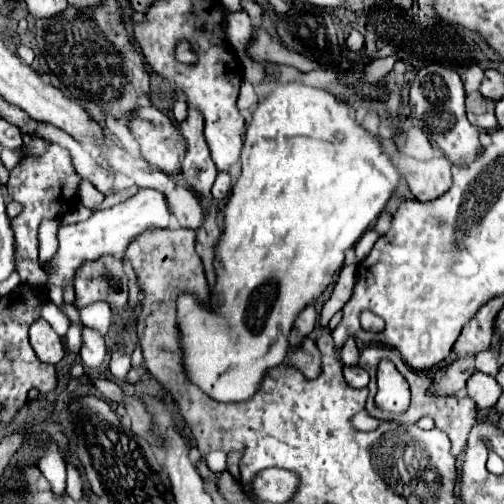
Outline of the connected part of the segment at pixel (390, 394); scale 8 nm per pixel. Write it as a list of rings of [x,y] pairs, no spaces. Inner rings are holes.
[[[380,360],[378,364],[378,394],[376,406],[384,412],[402,414],[410,406],[410,388],[404,376],[390,360]]]

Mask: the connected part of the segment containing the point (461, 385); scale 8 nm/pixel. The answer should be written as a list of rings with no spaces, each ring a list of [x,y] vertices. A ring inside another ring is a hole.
[[[468,354],[464,358],[456,358],[454,362],[448,362],[440,366],[432,380],[432,392],[436,394],[456,394],[466,388],[468,378],[476,370],[474,366],[474,354]]]

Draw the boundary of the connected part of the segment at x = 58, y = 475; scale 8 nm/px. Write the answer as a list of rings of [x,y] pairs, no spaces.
[[[48,440],[48,444],[44,446],[44,456],[40,458],[38,466],[40,466],[40,472],[46,476],[46,480],[50,480],[52,492],[64,494],[64,490],[66,490],[66,462],[64,462],[54,440]]]

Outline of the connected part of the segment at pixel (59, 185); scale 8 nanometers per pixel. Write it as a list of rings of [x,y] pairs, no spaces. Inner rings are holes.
[[[46,142],[48,148],[42,156],[32,156],[26,154],[20,164],[10,170],[6,190],[12,200],[24,204],[22,214],[12,218],[10,226],[16,236],[16,264],[18,264],[18,274],[24,284],[42,288],[44,286],[44,272],[38,264],[38,228],[42,220],[46,218],[62,218],[64,214],[72,212],[78,206],[78,188],[82,178],[74,170],[70,152],[54,142]]]

